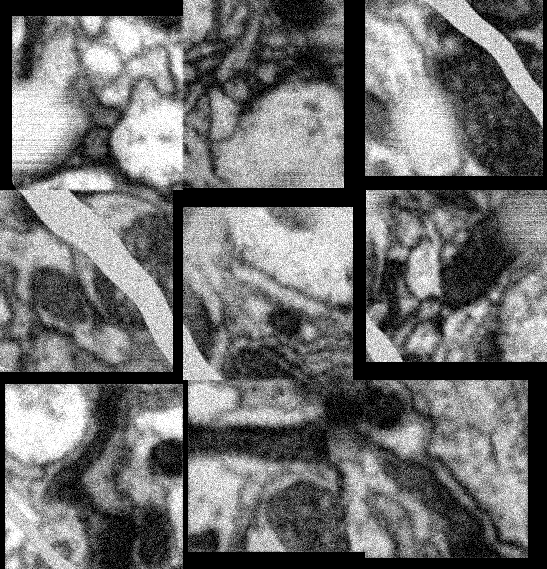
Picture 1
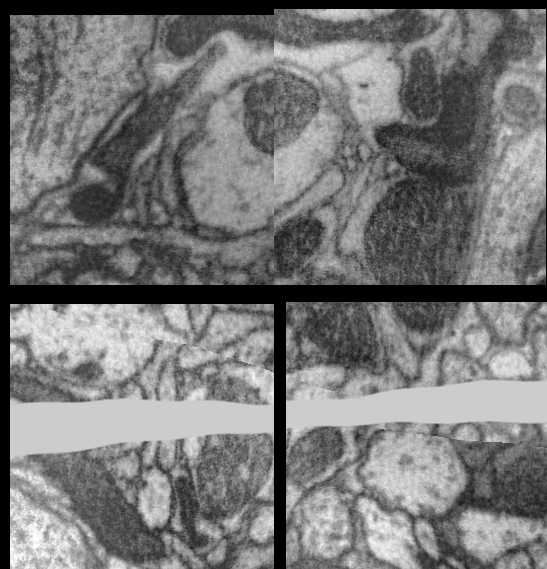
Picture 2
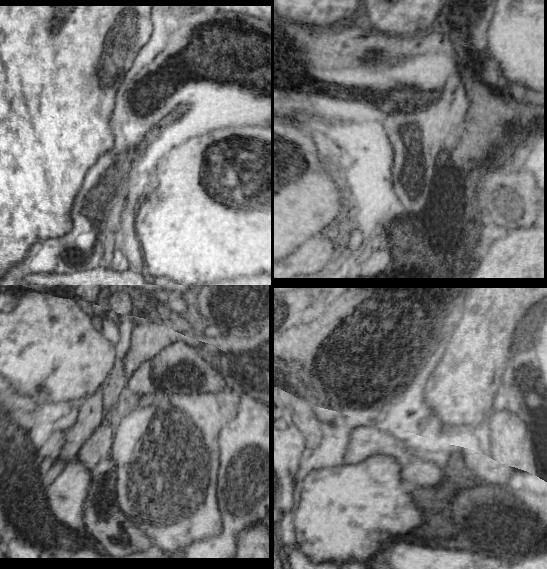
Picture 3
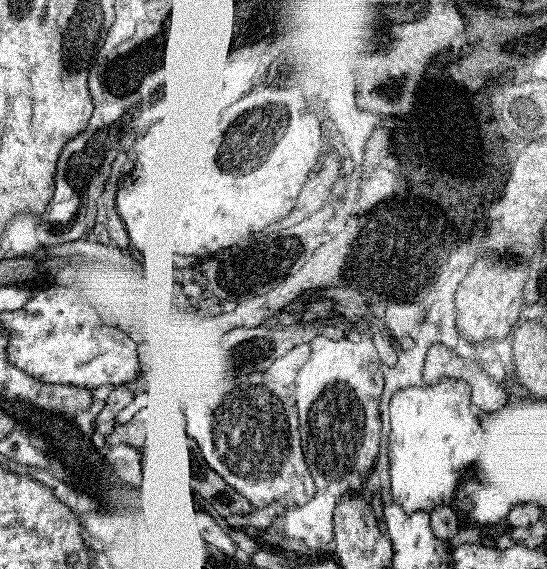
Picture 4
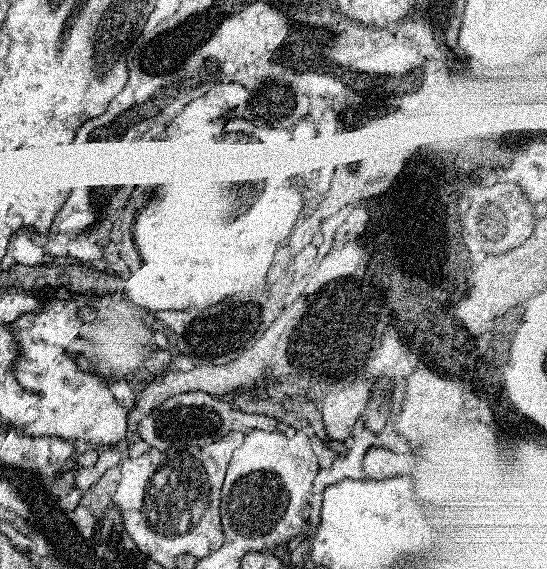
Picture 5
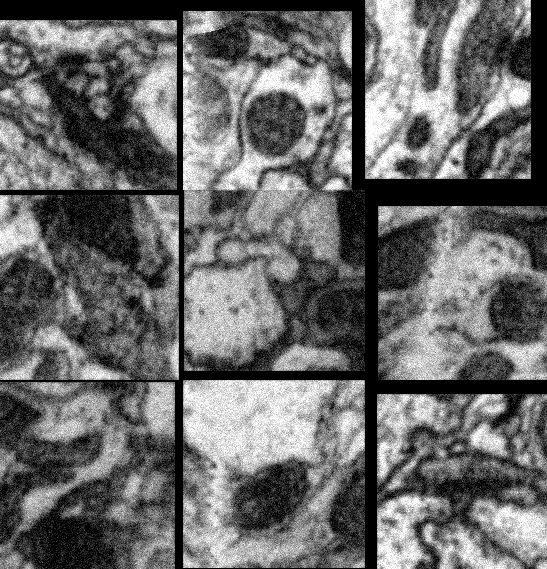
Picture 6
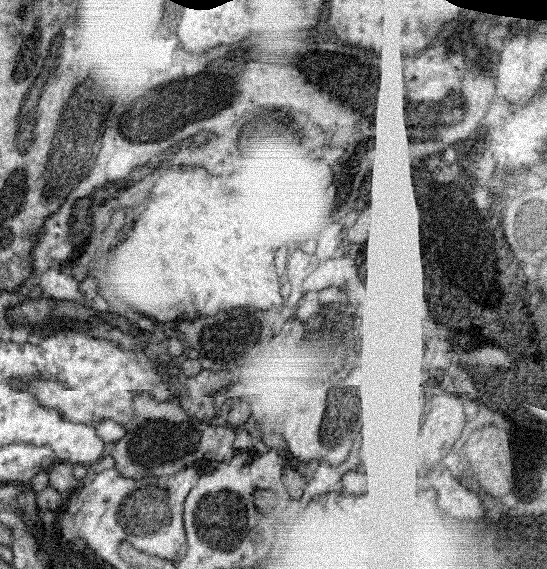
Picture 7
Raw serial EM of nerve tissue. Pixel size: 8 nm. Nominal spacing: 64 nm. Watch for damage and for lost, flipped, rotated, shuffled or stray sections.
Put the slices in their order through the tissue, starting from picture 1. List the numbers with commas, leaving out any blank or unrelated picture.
1, 2, 3, 4, 5, 6, 7

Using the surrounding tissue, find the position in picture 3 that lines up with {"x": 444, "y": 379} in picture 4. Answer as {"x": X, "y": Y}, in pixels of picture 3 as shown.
{"x": 374, "y": 461}

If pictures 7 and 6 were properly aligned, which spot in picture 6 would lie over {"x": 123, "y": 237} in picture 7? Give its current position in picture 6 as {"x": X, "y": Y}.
{"x": 523, "y": 168}

